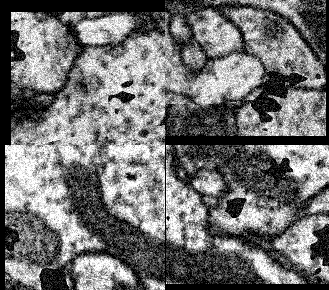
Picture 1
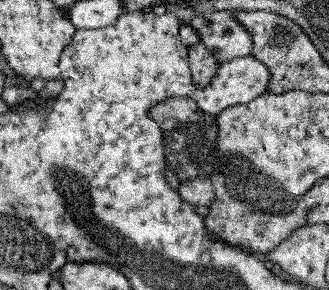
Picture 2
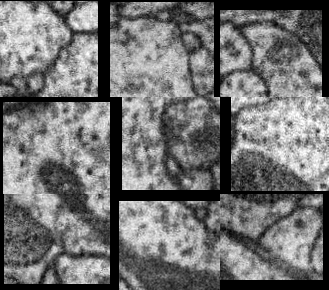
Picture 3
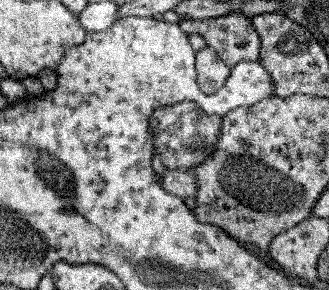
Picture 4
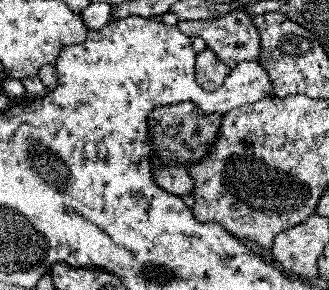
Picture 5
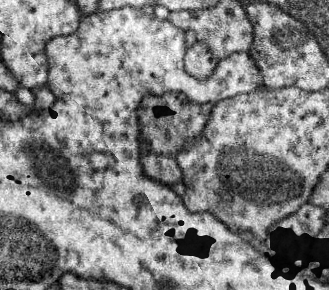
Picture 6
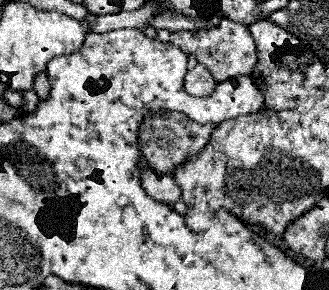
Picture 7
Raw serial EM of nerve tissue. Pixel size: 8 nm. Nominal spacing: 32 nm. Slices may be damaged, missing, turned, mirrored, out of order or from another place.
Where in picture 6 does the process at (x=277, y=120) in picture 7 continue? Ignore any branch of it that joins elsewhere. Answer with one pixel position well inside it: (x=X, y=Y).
(x=259, y=159)

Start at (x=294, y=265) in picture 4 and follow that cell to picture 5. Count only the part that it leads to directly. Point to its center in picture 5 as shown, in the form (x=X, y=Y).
(x=297, y=249)

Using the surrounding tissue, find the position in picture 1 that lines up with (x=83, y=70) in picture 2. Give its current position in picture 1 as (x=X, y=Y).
(x=89, y=86)

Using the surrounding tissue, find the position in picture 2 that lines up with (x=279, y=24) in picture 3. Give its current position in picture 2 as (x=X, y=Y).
(x=279, y=12)

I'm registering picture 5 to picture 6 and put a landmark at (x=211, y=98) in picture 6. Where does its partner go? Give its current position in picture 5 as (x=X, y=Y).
(x=220, y=107)

